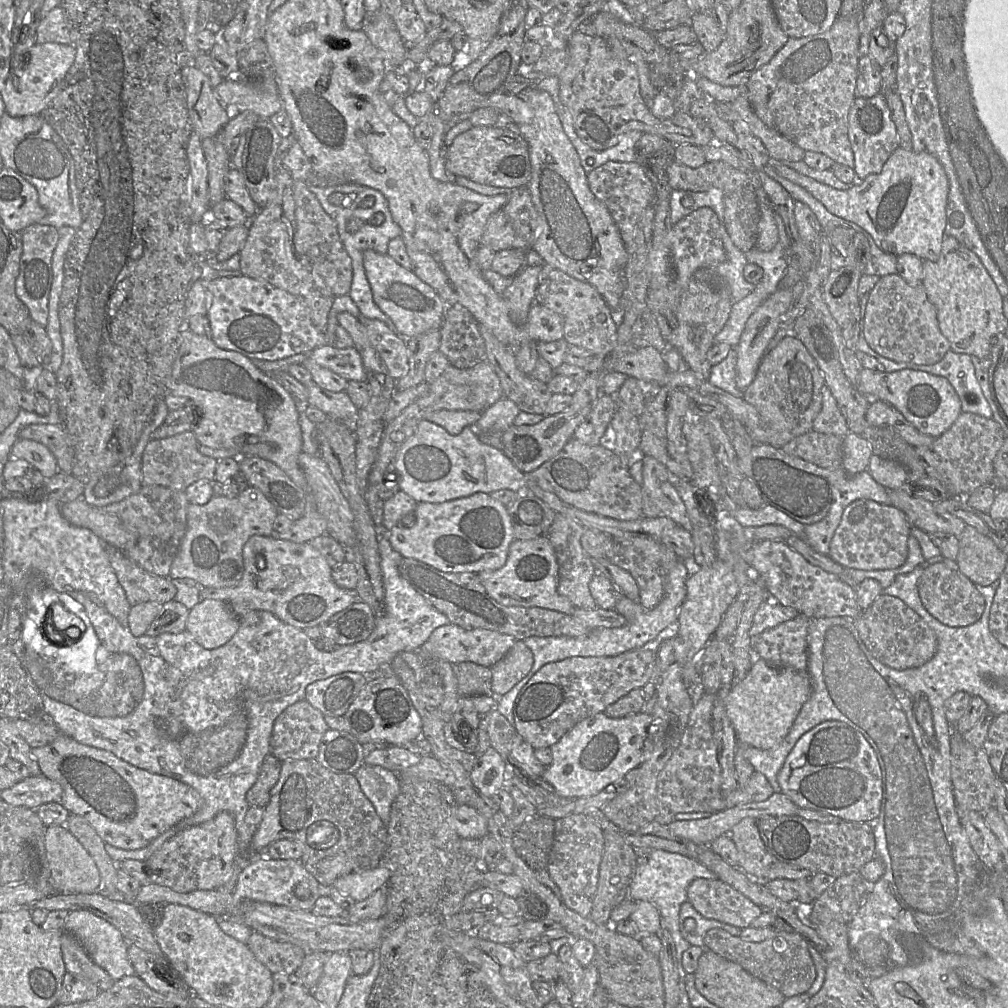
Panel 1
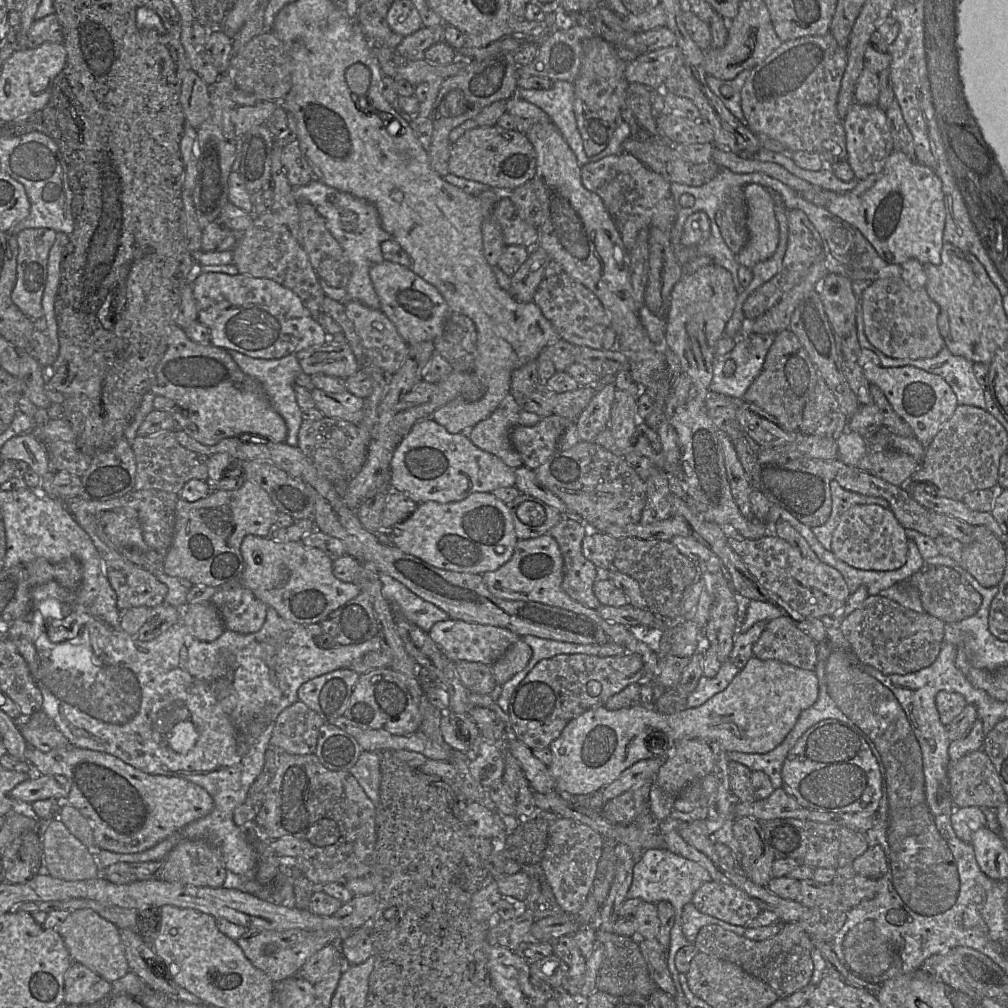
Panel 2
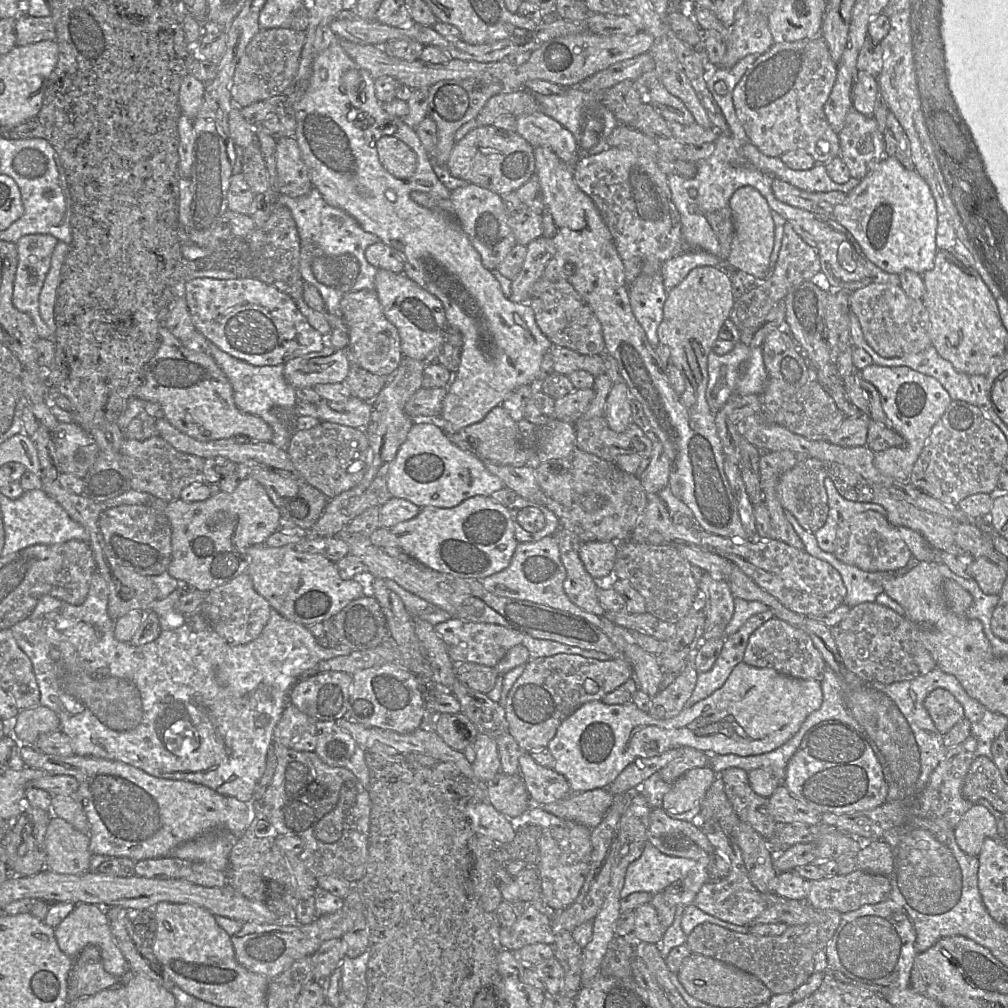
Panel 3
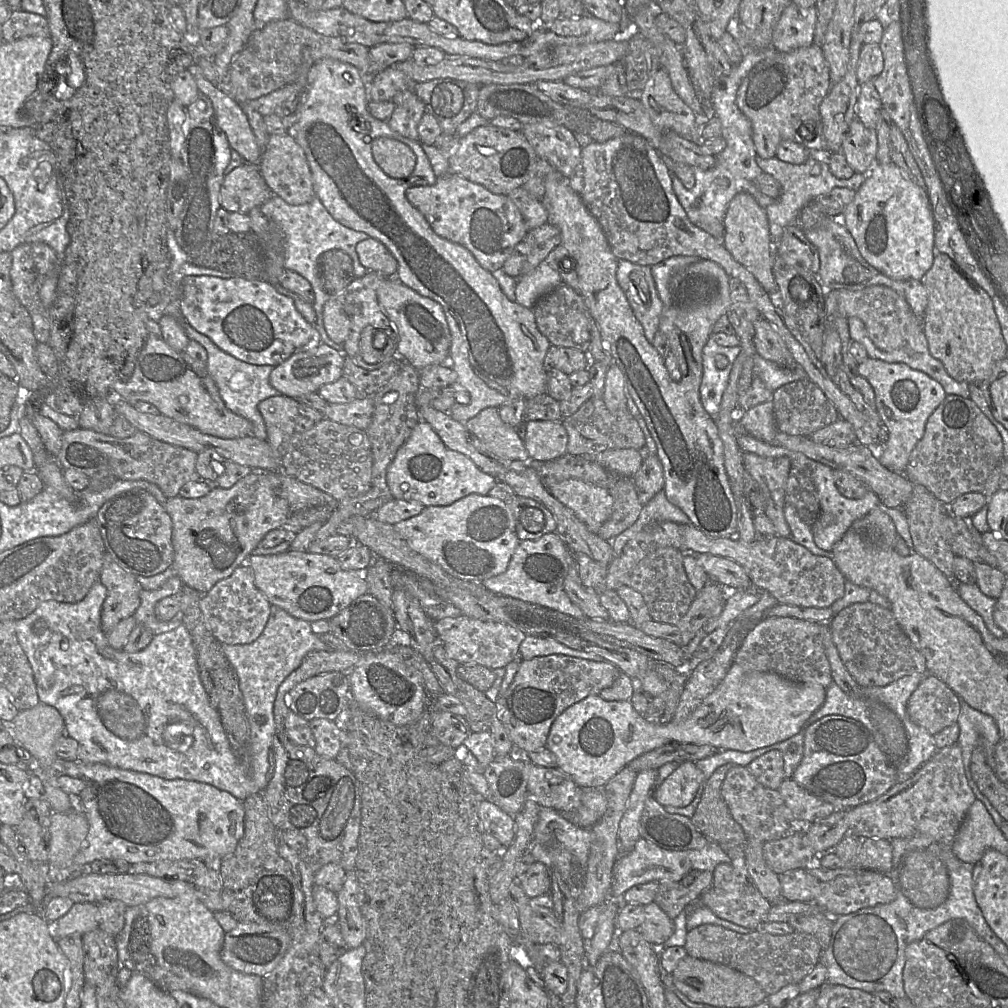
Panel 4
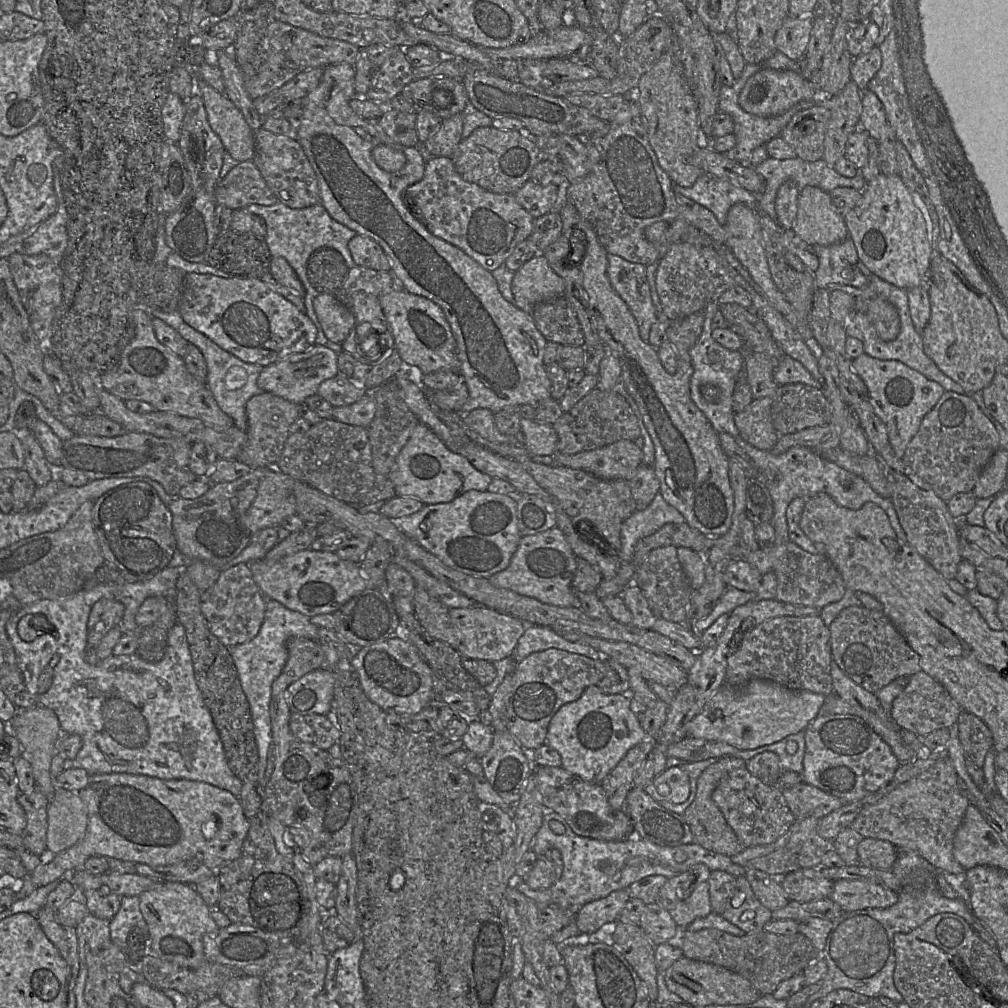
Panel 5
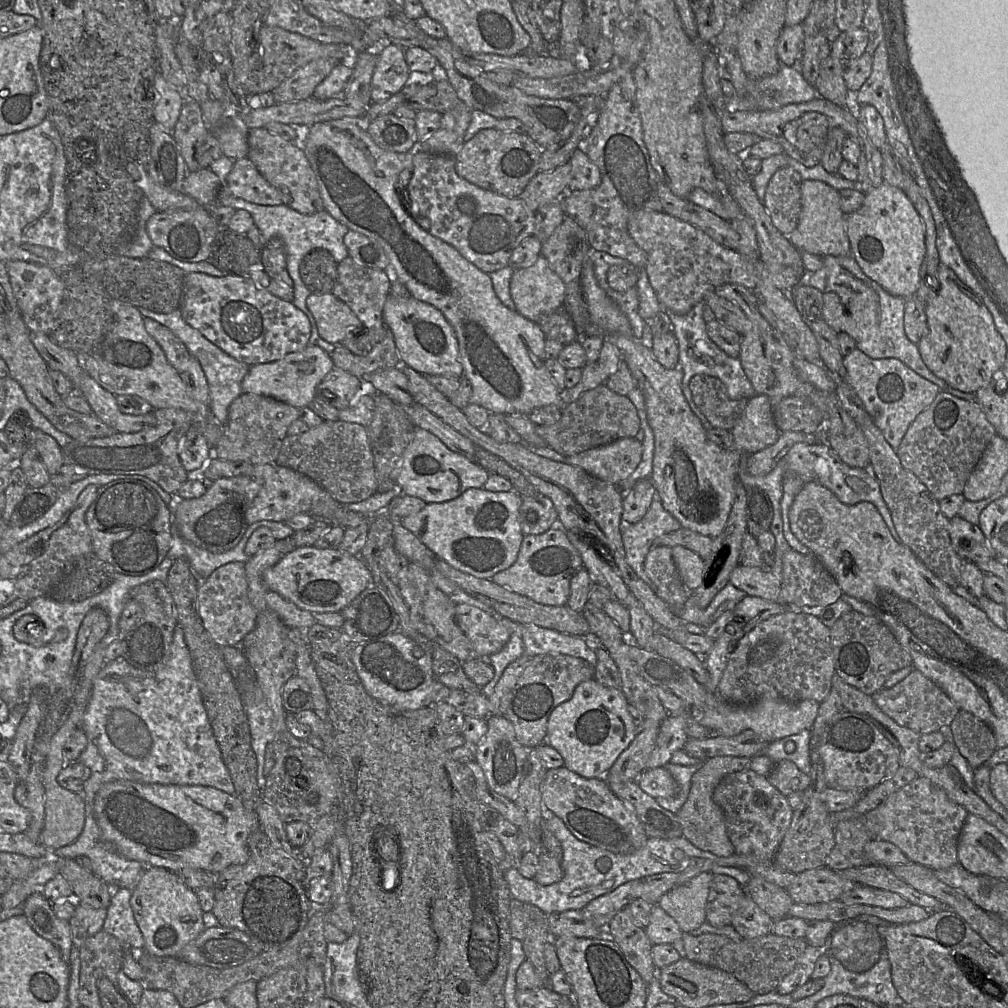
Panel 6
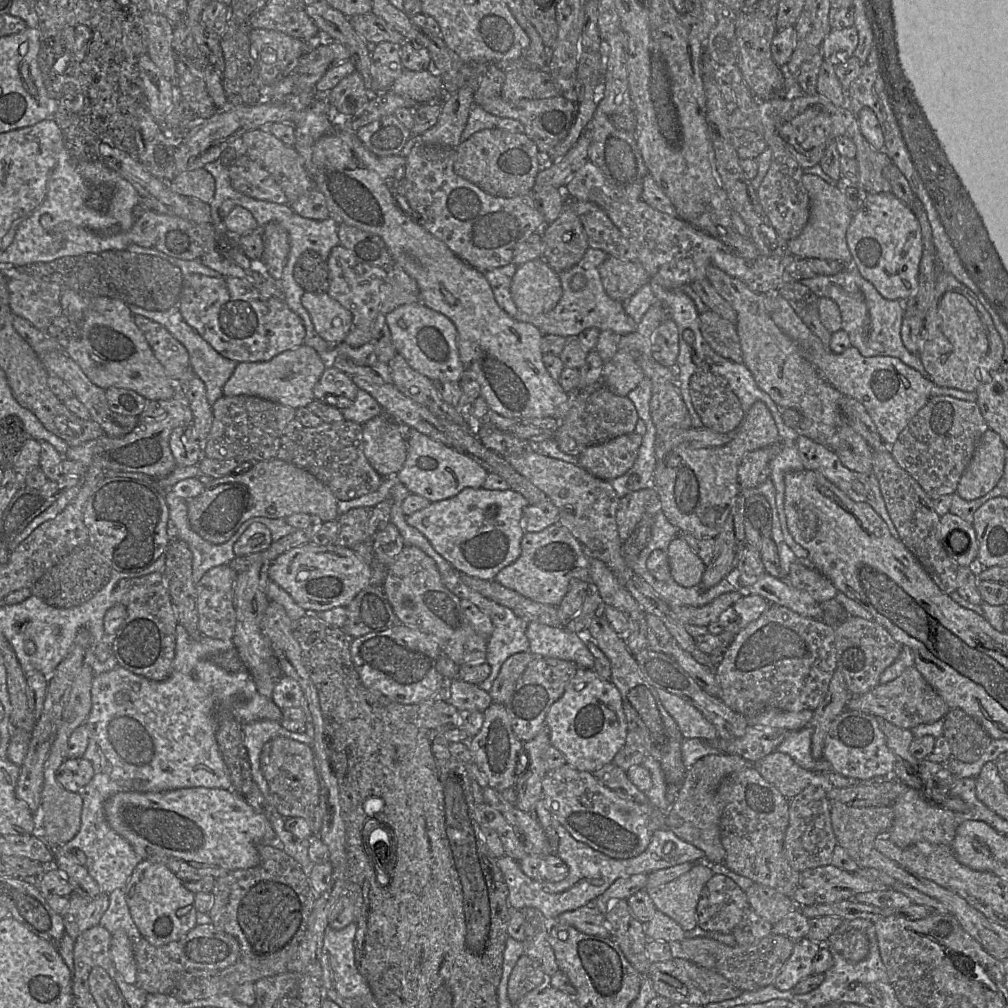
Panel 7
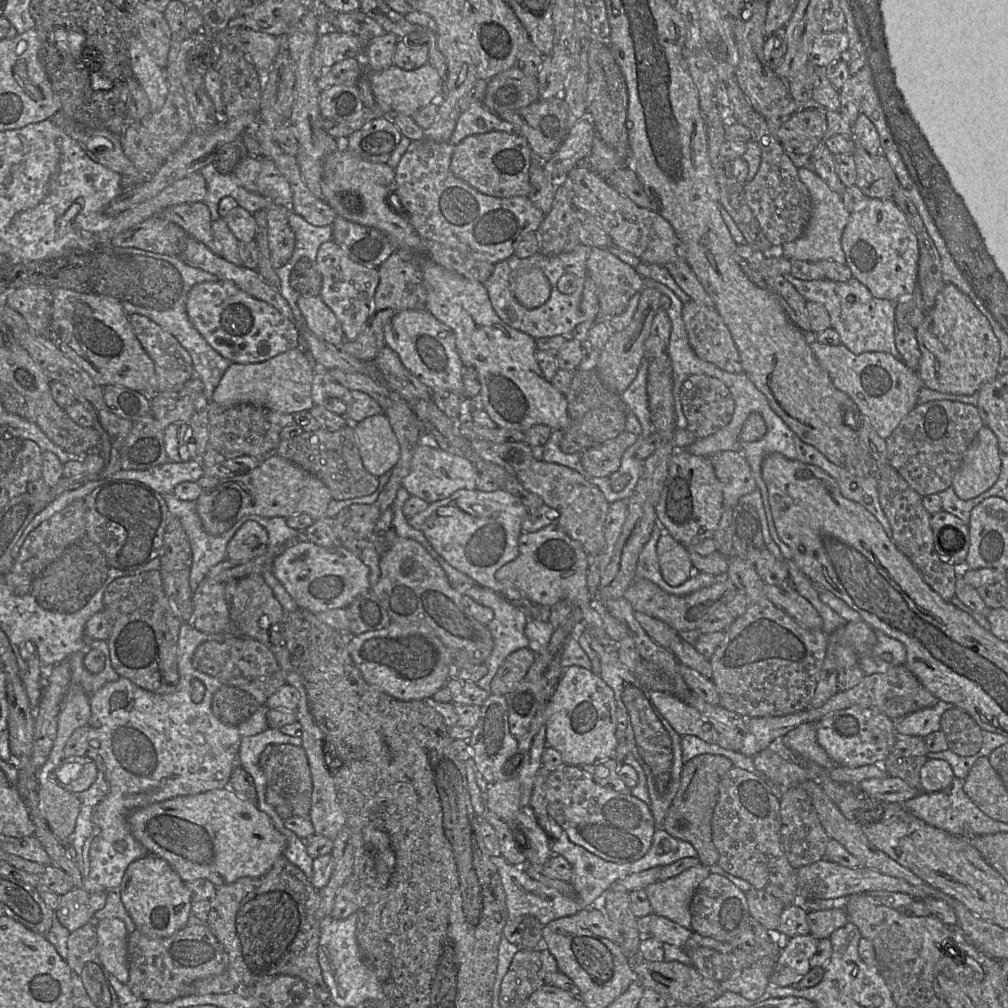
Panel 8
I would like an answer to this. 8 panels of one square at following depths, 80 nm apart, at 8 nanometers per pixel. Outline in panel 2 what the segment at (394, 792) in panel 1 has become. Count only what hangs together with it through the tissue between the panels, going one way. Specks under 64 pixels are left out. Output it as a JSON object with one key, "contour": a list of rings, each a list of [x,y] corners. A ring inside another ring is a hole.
{"contour":[[[362,751],[349,772],[356,778],[371,802],[377,806],[381,782],[380,753]]]}

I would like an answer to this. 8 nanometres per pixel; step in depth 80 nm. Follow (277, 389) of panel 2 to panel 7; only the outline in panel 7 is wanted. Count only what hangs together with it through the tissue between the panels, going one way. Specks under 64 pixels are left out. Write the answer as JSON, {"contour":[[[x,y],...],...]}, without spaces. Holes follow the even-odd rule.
{"contour":[[[128,305],[134,316],[143,316],[165,327],[188,351],[191,372],[199,377],[206,387],[207,399],[212,406],[223,396],[223,387],[232,376],[237,362],[219,354],[200,334],[183,318],[179,305],[166,311],[149,311],[135,305]]]}

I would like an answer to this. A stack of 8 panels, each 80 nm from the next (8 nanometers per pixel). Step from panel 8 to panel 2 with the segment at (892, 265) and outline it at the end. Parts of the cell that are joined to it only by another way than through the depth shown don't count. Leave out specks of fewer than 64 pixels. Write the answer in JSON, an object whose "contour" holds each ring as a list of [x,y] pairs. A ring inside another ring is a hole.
{"contour":[[[894,150],[879,172],[859,181],[852,190],[838,193],[826,205],[826,209],[855,227],[888,263],[901,265],[909,259],[915,259],[923,265],[938,265],[941,261],[946,219],[941,180],[930,168],[917,163],[914,158],[900,151]]]}

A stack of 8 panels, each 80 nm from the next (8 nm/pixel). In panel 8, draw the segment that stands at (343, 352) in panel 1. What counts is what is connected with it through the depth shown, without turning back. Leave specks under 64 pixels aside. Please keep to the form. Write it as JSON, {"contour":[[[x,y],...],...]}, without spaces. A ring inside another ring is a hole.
{"contour":[[[301,347],[288,350],[260,363],[233,363],[223,375],[210,401],[223,407],[253,404],[292,415],[300,411],[310,411],[315,406],[311,397],[315,364]]]}

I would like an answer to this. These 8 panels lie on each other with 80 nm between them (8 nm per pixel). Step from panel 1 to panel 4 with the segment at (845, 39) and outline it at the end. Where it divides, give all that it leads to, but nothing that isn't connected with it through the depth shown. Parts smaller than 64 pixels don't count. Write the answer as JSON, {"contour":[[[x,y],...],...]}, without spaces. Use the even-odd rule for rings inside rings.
{"contour":[[[814,44],[791,52],[775,50],[756,64],[738,88],[736,104],[751,122],[757,156],[762,159],[773,158],[778,145],[784,140],[795,141],[809,151],[829,152],[819,106],[831,86],[829,67],[822,47]],[[808,121],[814,122],[814,138],[811,140],[799,134],[800,127]]]}

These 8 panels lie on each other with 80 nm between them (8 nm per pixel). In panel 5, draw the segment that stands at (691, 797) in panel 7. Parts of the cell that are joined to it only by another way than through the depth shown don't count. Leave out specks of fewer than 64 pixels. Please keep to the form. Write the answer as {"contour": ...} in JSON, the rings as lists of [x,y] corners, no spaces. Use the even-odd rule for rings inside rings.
{"contour":[[[723,757],[707,767],[697,781],[696,796],[692,804],[685,810],[683,817],[690,826],[694,843],[707,850],[732,857],[744,850],[735,832],[727,823],[723,813],[712,799],[712,794],[721,778],[728,772],[746,767],[747,761],[739,757]]]}

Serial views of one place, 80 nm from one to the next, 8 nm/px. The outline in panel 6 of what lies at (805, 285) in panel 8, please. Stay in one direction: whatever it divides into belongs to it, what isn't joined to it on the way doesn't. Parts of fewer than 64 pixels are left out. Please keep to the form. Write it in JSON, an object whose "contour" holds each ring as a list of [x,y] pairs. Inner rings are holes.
{"contour":[[[852,255],[824,256],[822,268],[807,273],[800,283],[815,287],[822,293],[834,292],[839,296],[845,308],[842,332],[853,338],[856,349],[872,359],[898,359],[918,375],[937,385],[941,391],[951,388],[929,370],[921,358],[918,345],[907,338],[904,330],[906,299],[889,294],[868,278]]]}

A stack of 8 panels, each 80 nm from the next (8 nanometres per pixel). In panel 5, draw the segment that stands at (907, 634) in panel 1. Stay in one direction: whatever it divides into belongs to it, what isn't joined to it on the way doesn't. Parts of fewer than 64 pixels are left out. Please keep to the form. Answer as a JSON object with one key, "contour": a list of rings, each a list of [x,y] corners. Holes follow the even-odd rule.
{"contour":[[[861,606],[843,609],[829,627],[832,660],[865,690],[876,693],[899,677],[921,671],[920,657],[883,611]]]}

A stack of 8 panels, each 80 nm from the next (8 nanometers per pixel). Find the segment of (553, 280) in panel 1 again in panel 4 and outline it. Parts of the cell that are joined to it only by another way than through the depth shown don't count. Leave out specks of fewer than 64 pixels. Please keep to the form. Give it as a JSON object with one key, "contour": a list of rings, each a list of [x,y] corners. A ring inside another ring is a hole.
{"contour":[[[561,284],[539,298],[532,307],[536,325],[551,345],[588,352],[591,316],[582,296],[566,284]]]}

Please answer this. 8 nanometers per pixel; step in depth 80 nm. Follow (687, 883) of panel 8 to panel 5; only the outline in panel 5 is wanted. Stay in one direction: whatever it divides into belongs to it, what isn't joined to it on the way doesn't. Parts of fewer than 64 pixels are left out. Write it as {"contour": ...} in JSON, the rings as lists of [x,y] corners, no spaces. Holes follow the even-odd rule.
{"contour":[[[702,882],[685,900],[677,903],[669,911],[679,927],[687,928],[694,920],[703,918],[712,912],[709,883]]]}

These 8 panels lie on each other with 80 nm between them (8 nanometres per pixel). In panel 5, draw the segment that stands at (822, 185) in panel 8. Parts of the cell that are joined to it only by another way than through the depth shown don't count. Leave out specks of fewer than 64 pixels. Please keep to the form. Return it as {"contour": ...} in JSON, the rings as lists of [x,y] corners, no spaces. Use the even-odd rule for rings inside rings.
{"contour":[[[816,186],[800,192],[792,230],[812,246],[828,246],[849,237],[844,216],[833,206],[830,193]]]}

